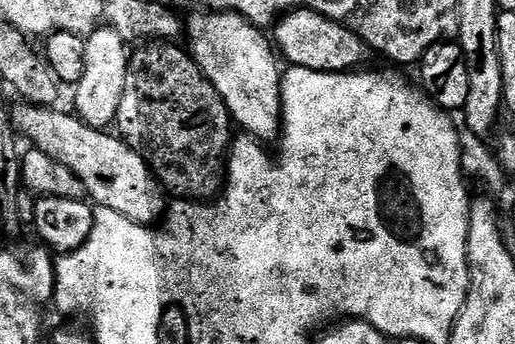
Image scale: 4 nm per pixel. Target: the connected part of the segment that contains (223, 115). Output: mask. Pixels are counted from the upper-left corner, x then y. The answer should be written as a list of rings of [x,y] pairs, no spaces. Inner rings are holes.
[[[149,40],[130,53],[115,130],[143,156],[174,199],[213,200],[220,195],[231,145],[229,126],[229,109],[188,49],[180,50],[169,40]]]

